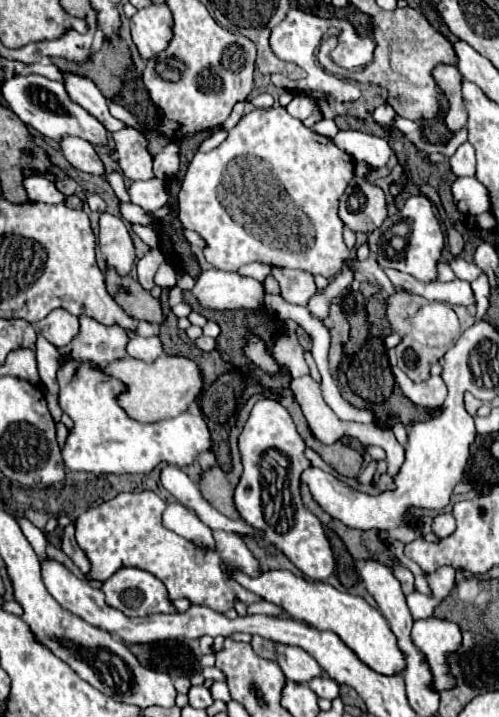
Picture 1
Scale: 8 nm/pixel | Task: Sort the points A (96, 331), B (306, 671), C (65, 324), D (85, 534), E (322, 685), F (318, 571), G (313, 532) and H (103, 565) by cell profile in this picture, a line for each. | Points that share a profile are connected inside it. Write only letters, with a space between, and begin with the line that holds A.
A
B
C
D H
E
F G

